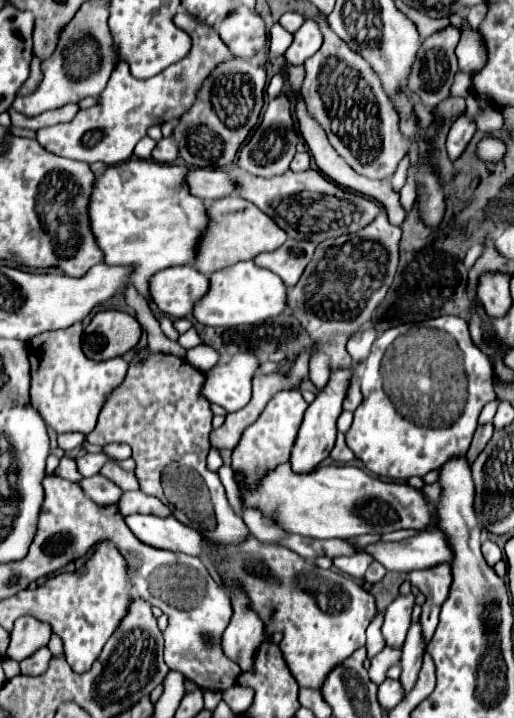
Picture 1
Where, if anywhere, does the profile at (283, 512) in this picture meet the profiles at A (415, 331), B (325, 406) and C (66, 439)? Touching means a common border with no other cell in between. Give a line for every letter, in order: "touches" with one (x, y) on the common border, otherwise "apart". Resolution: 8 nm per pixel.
A: touches (381, 477)
B: touches (303, 473)
C: apart

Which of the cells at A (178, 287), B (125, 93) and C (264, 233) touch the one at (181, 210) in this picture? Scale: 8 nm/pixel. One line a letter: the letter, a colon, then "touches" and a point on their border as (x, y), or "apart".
A: touches (161, 270)
B: touches (114, 164)
C: touches (200, 233)

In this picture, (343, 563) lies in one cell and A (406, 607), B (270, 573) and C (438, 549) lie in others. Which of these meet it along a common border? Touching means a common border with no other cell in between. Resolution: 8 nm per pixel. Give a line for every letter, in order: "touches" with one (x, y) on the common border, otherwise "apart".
A: apart
B: touches (347, 575)
C: touches (367, 553)

